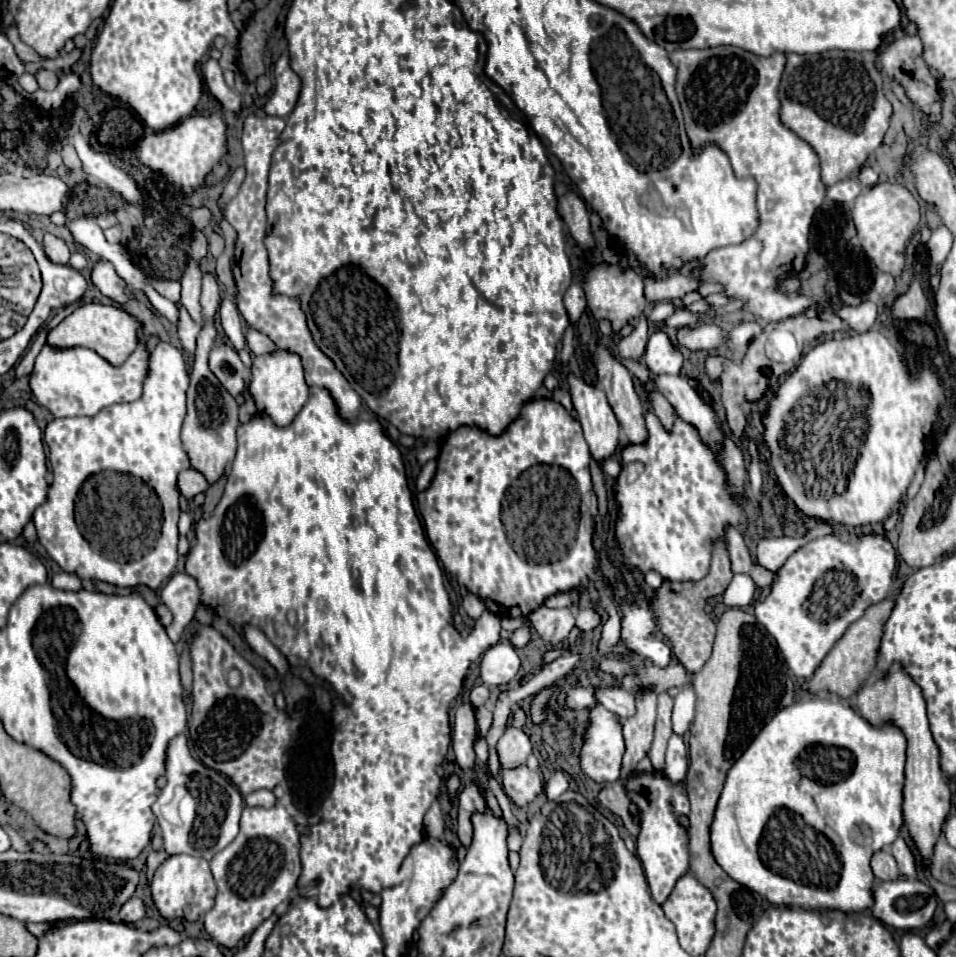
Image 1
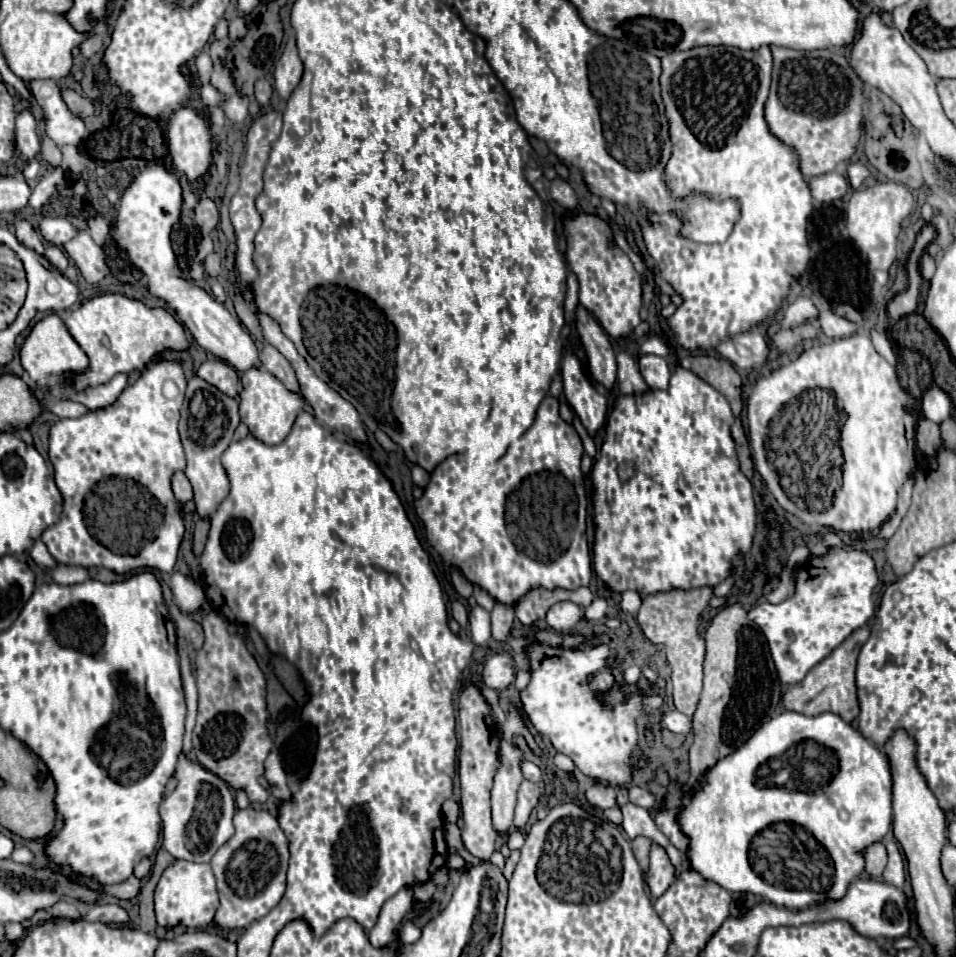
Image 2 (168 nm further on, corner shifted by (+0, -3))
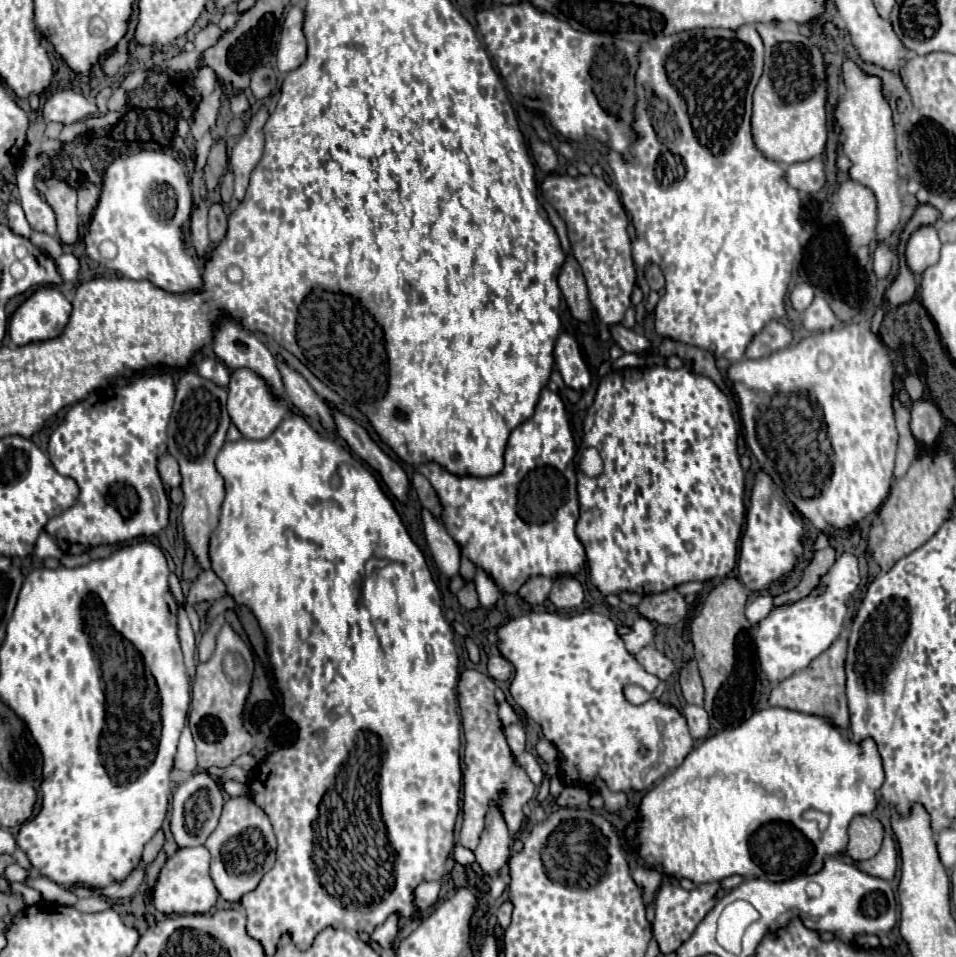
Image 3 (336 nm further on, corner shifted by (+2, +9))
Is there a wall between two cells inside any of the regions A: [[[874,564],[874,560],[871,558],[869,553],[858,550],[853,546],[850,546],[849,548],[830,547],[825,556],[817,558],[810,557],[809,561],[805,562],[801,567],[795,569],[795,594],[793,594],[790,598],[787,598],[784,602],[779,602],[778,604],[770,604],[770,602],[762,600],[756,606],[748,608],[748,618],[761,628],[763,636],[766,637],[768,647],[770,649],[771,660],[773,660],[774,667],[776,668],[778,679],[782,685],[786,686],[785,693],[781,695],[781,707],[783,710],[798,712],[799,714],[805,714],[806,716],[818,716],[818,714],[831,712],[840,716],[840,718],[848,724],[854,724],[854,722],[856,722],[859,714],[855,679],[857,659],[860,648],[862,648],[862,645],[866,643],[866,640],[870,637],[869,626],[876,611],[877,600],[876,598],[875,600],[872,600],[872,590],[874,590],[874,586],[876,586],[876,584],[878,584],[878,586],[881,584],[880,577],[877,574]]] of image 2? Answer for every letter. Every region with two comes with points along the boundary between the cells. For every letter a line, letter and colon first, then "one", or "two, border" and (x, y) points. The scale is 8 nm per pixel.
A: two, border (868, 626), (858, 627), (828, 655), (816, 663), (799, 682), (786, 686)

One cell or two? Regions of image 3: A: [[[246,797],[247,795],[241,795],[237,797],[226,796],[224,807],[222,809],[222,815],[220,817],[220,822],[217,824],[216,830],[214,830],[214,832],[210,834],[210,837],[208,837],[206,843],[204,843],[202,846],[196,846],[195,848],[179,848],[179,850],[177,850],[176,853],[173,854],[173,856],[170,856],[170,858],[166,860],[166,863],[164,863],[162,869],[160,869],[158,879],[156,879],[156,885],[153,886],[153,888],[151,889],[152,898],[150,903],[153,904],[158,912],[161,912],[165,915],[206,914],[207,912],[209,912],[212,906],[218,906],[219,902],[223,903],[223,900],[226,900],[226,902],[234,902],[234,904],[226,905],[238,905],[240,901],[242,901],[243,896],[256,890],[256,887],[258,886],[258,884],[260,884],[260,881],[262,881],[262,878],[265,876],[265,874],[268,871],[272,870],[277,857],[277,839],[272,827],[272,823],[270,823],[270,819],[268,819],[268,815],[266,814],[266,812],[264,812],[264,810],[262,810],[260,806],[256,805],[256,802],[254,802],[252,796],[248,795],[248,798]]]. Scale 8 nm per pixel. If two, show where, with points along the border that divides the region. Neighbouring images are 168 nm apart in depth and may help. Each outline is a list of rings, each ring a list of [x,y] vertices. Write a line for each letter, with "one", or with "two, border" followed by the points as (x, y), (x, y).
A: two, border (203, 844), (209, 852), (210, 877), (220, 901)

